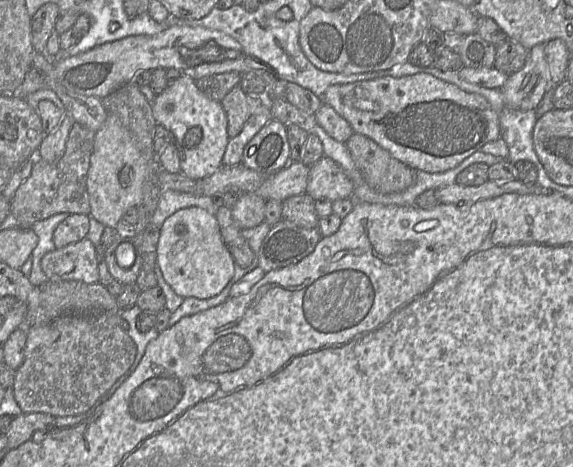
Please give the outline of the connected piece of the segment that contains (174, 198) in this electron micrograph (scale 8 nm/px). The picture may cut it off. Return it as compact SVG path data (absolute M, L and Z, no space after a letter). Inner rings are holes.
M166 189L159 197L151 223L160 229L165 219L176 211L187 207L194 207L193 203L207 202L211 202L211 197Z

